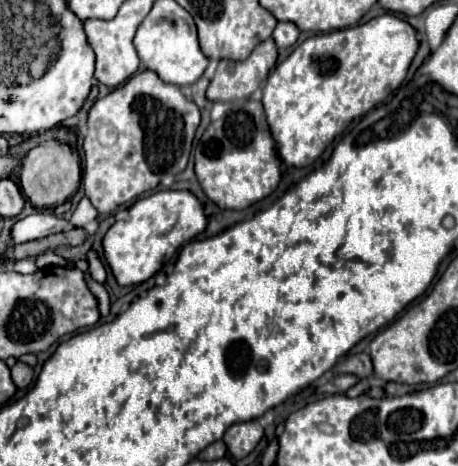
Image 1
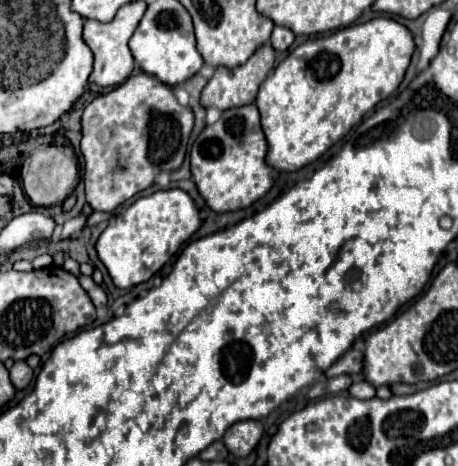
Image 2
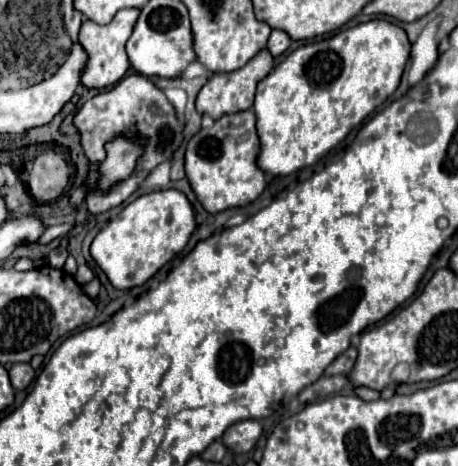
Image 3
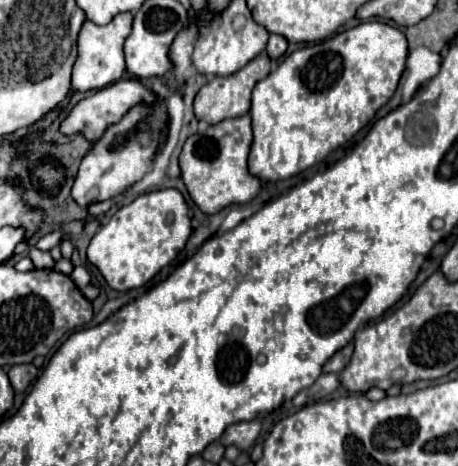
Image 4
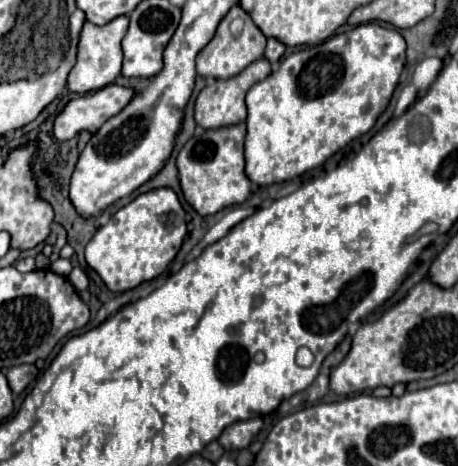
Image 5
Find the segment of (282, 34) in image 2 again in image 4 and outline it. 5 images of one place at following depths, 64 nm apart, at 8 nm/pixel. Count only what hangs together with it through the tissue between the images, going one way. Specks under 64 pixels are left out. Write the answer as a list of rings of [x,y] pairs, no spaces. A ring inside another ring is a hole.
[[[270,34],[268,48],[266,48],[266,52],[268,52],[270,58],[280,58],[280,56],[286,52],[286,48],[288,48],[288,40],[286,40],[284,36],[280,36],[280,34]]]

